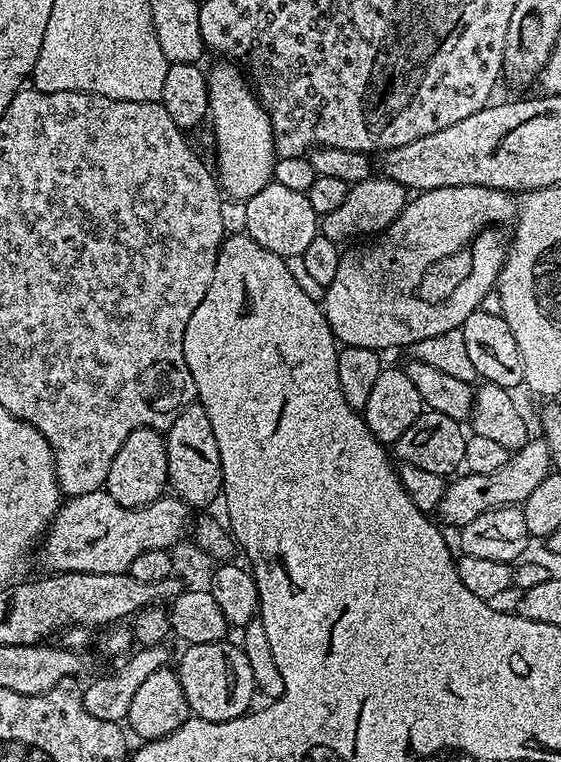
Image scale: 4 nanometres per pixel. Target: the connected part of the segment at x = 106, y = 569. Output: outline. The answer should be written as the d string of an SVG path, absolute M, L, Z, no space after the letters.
M103 490L91 492L90 494L82 494L81 496L67 497L61 503L60 508L56 512L56 517L52 523L48 525L43 537L42 543L38 548L38 556L40 552L40 560L45 564L49 573L55 574L58 572L89 572L90 574L114 574L115 572L127 572L131 569L134 558L138 558L142 554L146 554L150 550L172 550L175 549L175 544L184 536L184 531L189 531L190 520L188 524L188 515L190 509L179 496L175 494L165 494L159 500L155 500L153 504L149 504L147 508L127 508L126 506L118 506L118 502L114 502L114 498L110 498L110 494Z

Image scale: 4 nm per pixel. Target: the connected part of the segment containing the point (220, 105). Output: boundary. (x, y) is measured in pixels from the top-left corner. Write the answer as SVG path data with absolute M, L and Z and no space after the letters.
M216 62L212 69L208 68L208 111L210 113L210 124L212 122L212 132L216 135L216 164L214 172L218 177L219 187L225 197L233 196L237 202L243 202L258 194L266 185L273 183L276 171L276 143L274 134L270 126L270 118L266 110L256 99L253 89L246 81L241 69L232 62Z

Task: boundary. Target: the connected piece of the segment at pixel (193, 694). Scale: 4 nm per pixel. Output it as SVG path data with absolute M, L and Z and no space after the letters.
M219 640L209 644L189 644L183 649L184 657L178 667L189 713L215 724L245 715L253 707L252 699L258 696L249 659L239 643L228 643Z

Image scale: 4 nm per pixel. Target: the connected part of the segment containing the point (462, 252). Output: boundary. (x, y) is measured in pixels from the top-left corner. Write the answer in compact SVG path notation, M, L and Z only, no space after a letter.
M450 186L421 192L413 197L413 200L411 197L405 203L402 214L398 214L396 221L371 242L365 243L368 244L365 248L352 248L349 252L348 249L341 251L334 282L330 282L330 286L325 288L322 301L324 317L328 319L330 330L341 345L385 350L384 348L400 348L403 344L413 346L422 339L432 338L455 328L463 329L466 318L470 318L470 314L474 314L483 305L480 303L487 298L488 291L491 293L495 289L496 281L500 279L500 267L504 265L504 257L512 243L516 226L517 201L509 193L486 186Z

